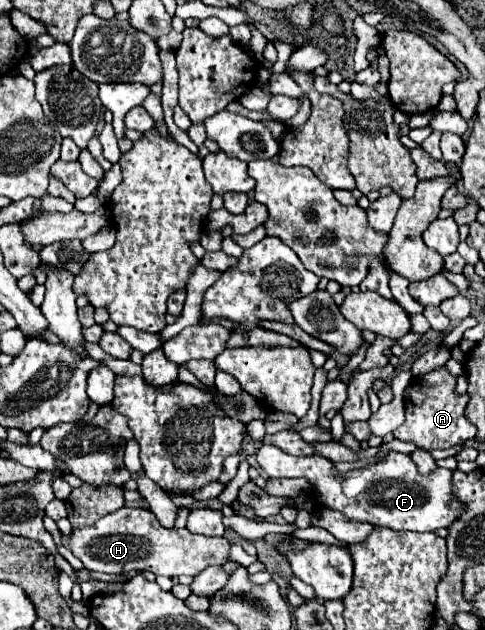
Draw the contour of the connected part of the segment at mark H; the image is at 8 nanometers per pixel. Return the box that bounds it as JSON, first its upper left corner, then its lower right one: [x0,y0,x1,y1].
[62,506,230,578]

